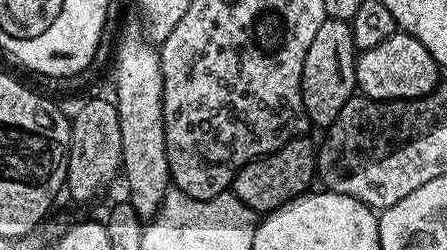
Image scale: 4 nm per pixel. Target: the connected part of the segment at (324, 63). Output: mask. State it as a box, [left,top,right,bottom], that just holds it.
[302,18,356,128]

